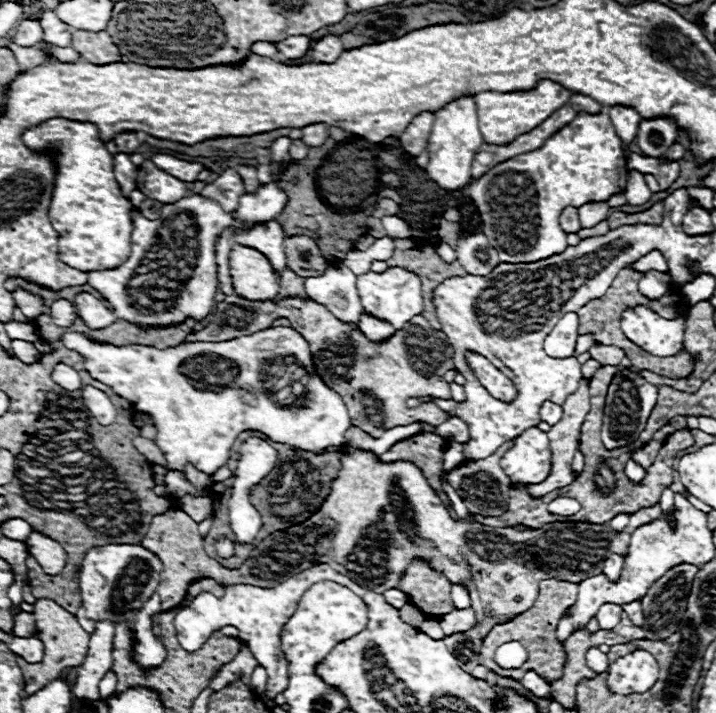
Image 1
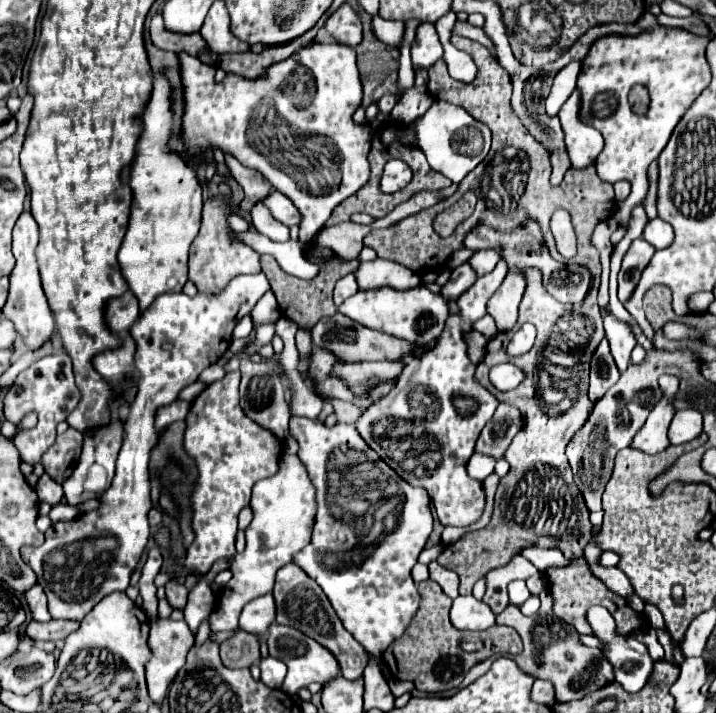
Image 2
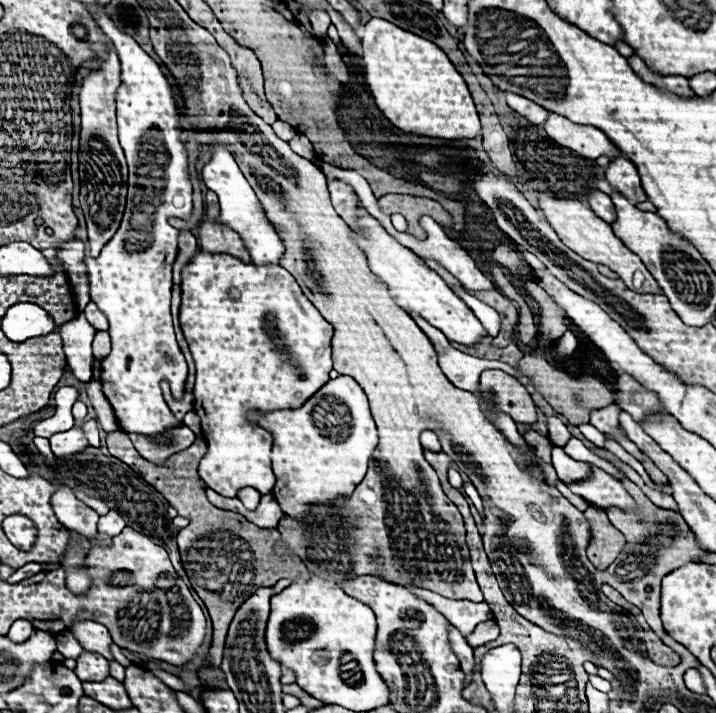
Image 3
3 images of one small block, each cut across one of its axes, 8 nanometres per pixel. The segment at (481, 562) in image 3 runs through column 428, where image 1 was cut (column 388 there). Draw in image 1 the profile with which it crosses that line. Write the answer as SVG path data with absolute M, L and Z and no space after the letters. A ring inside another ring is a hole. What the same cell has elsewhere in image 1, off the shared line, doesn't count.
M422 424L422 426L426 428L424 434L418 434L418 436L412 436L408 440L394 444L386 454L380 456L380 460L382 462L394 462L394 460L414 462L422 470L422 474L428 480L428 484L432 486L432 490L440 496L440 500L446 506L450 506L450 500L440 486L440 468L442 468L442 456L444 456L444 454L440 454L442 440L440 440L440 436L434 436L430 432L432 426L428 426L428 424Z

